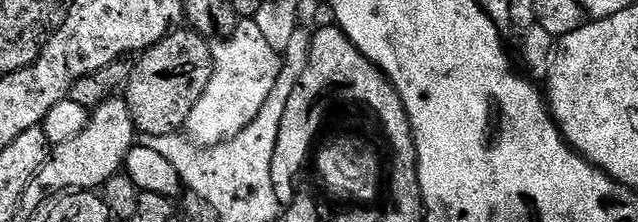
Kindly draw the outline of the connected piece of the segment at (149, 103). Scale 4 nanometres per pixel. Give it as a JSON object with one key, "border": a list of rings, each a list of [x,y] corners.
{"border":[[[191,28],[181,29],[171,30],[150,49],[141,51],[140,57],[133,63],[130,79],[124,87],[124,97],[128,104],[128,112],[134,121],[135,131],[139,135],[164,136],[179,133],[185,127],[192,108],[196,108],[196,100],[200,100],[200,96],[204,96],[204,88],[208,88],[208,80],[214,67],[211,43]]]}

